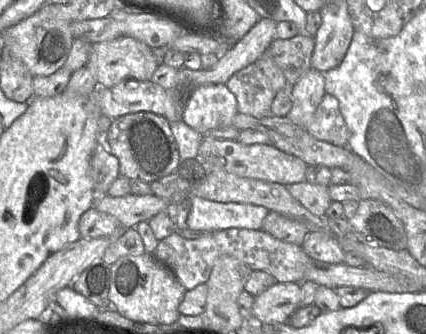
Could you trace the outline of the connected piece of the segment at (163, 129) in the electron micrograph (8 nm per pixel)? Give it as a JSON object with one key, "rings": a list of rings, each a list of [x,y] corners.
{"rings":[[[137,112],[113,119],[102,140],[118,158],[120,175],[131,181],[152,183],[177,172],[180,165],[178,146],[170,122],[152,112]]]}

